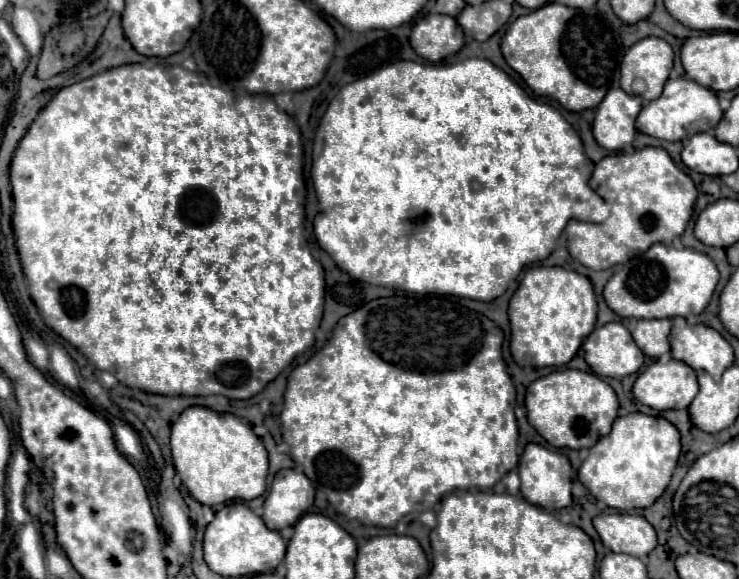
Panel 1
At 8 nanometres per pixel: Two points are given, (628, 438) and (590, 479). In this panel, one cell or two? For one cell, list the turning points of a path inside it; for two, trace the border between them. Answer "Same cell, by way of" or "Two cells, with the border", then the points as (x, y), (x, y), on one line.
Same cell, by way of (596, 479)

